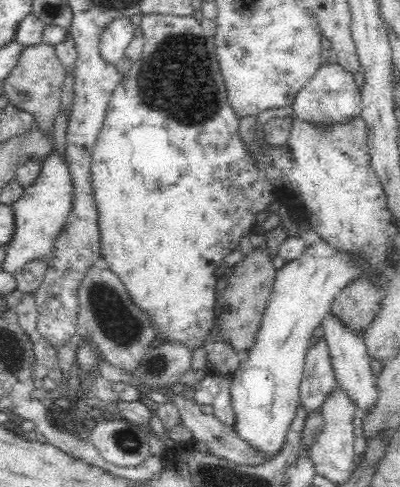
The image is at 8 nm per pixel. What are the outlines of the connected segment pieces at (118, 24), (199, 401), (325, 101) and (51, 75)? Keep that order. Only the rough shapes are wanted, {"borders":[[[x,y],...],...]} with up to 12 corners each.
{"borders":[[[130,17],[110,21],[99,38],[99,51],[110,65],[124,58],[134,38]],[[208,373],[194,385],[193,401],[233,426],[232,376]],[[321,64],[295,96],[293,119],[330,128],[362,114],[361,89]],[[51,44],[23,47],[9,103],[53,135],[66,70]]]}

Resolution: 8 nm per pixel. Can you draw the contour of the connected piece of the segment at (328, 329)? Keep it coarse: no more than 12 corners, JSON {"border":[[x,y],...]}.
{"border":[[322,320],[336,384],[364,416],[378,400],[362,333]]}

